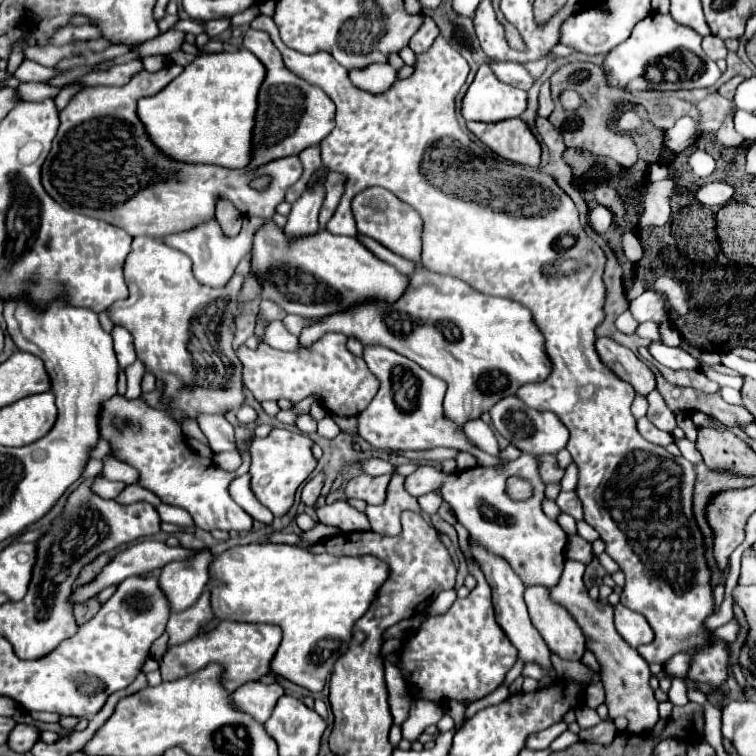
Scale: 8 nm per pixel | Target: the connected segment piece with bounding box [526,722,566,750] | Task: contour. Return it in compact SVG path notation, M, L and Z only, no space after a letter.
M558 722L558 724L550 726L550 728L546 728L546 730L538 732L538 734L530 734L530 738L526 738L526 748L530 748L530 750L544 750L564 730L566 730L566 722Z

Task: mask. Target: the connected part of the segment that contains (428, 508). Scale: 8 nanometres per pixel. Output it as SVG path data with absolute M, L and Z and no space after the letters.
M430 492L430 494L420 496L420 498L418 498L418 504L420 504L420 508L422 508L428 516L432 516L432 514L436 514L438 508L440 508L440 498Z

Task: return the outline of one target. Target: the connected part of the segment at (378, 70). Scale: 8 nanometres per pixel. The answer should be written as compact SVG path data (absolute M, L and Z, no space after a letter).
M390 64L366 66L366 70L348 70L350 80L367 92L384 92L396 80L396 70Z

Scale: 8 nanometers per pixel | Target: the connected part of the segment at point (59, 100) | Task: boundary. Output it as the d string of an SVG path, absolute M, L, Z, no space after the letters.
M69 85L64 87L55 97L55 104L58 108L58 112L63 110L67 106L67 103L82 89L83 87L81 85Z

